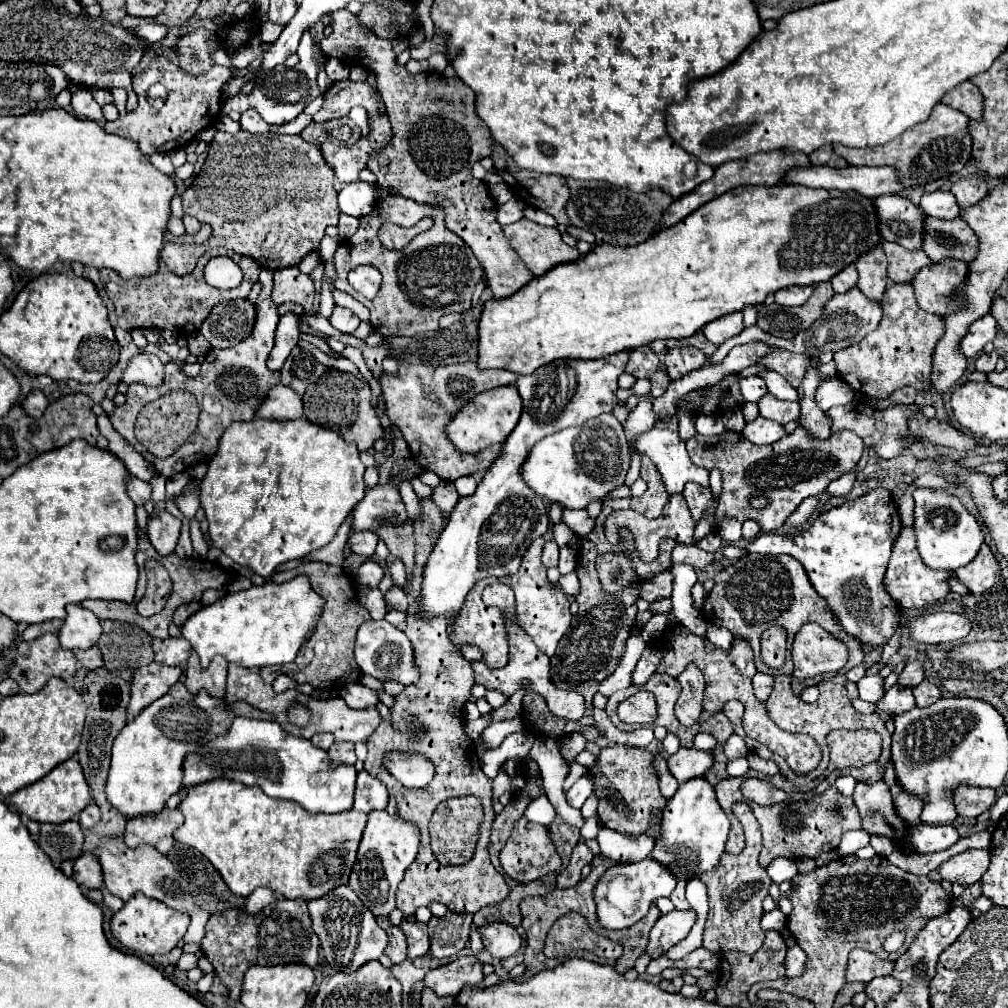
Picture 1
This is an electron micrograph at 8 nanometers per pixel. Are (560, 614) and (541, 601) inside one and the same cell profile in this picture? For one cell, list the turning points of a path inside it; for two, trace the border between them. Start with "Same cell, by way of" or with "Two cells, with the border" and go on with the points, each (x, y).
Same cell, by way of (544, 613)

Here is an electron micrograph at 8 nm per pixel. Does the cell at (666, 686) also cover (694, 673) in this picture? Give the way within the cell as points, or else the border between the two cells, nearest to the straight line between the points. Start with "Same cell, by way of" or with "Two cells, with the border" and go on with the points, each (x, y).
Two cells, with the border (678, 678), (679, 686), (681, 686), (681, 693), (675, 706), (675, 714), (678, 718), (678, 721), (684, 726), (684, 728)

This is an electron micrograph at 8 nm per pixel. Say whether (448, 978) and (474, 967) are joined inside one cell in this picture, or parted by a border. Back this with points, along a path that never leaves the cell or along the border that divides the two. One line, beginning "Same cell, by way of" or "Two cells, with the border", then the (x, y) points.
Same cell, by way of (463, 976)

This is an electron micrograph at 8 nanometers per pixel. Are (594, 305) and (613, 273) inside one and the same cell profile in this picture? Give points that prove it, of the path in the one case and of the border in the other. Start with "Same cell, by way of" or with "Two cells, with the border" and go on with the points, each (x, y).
Same cell, by way of (602, 286)

